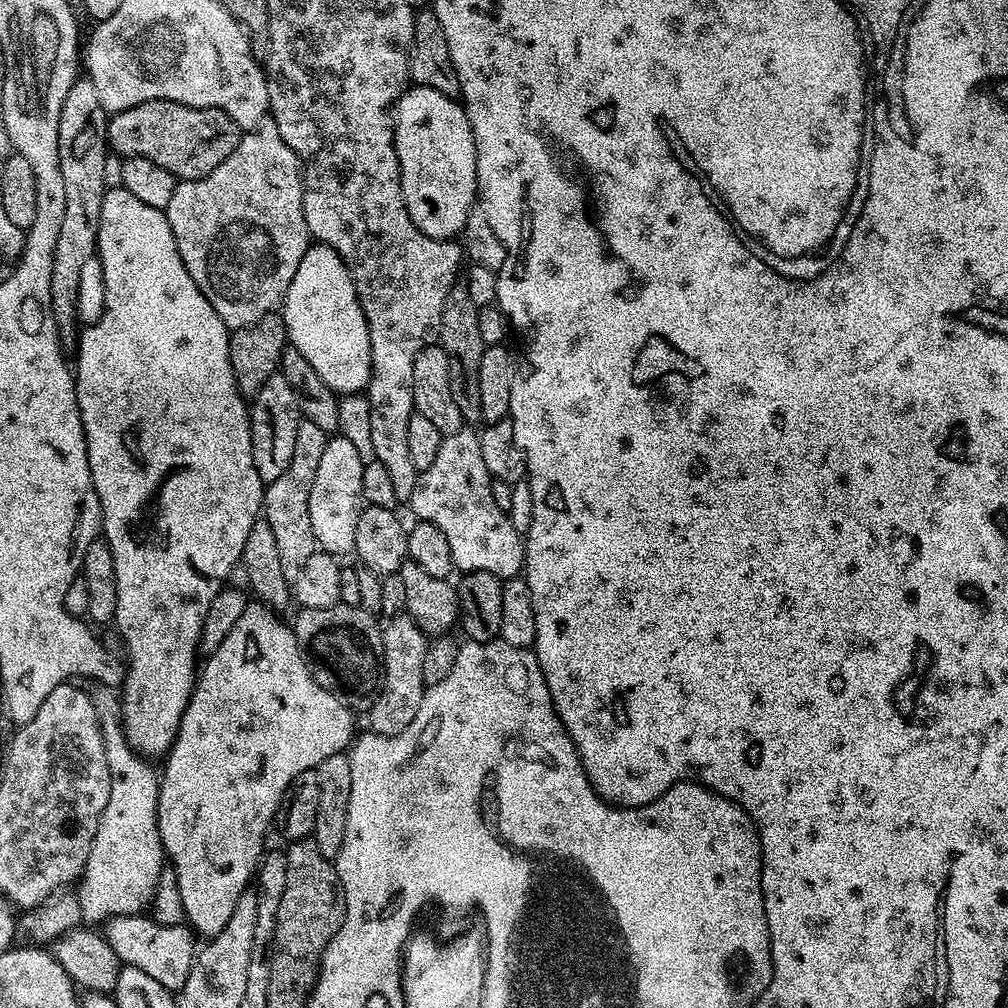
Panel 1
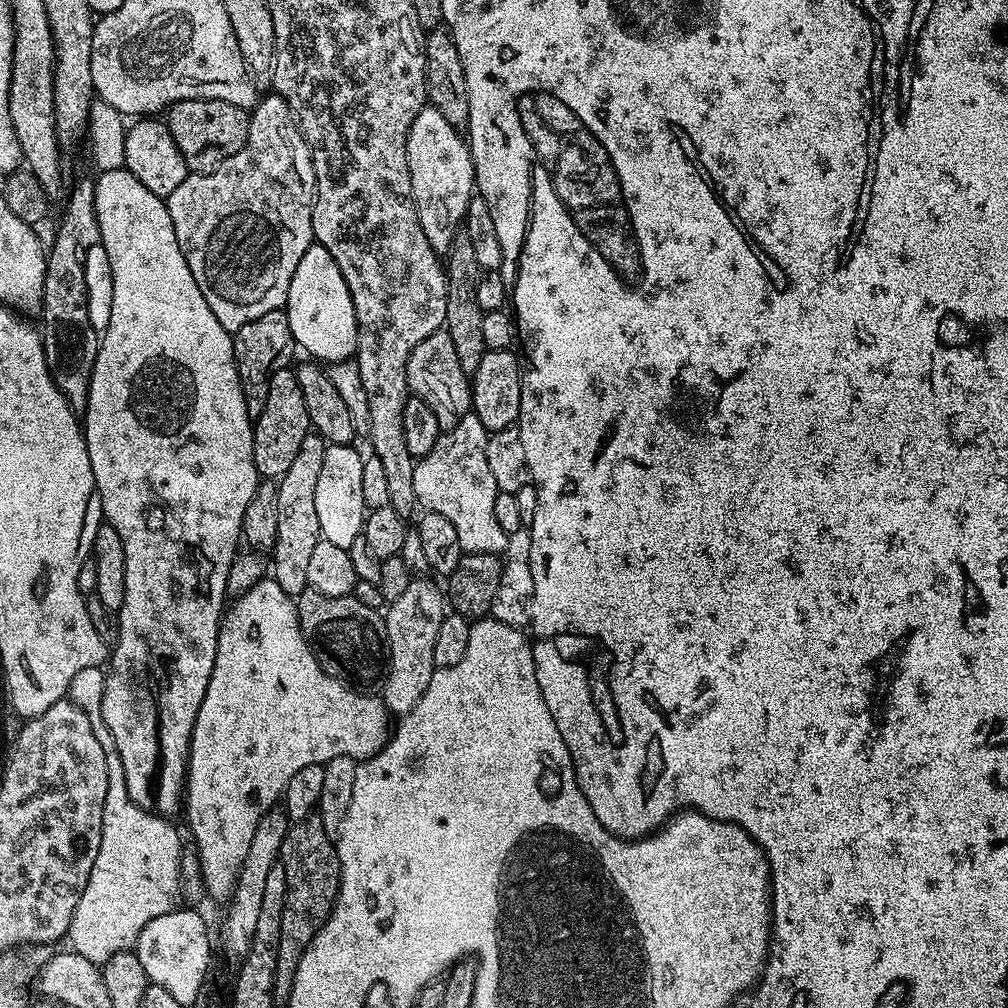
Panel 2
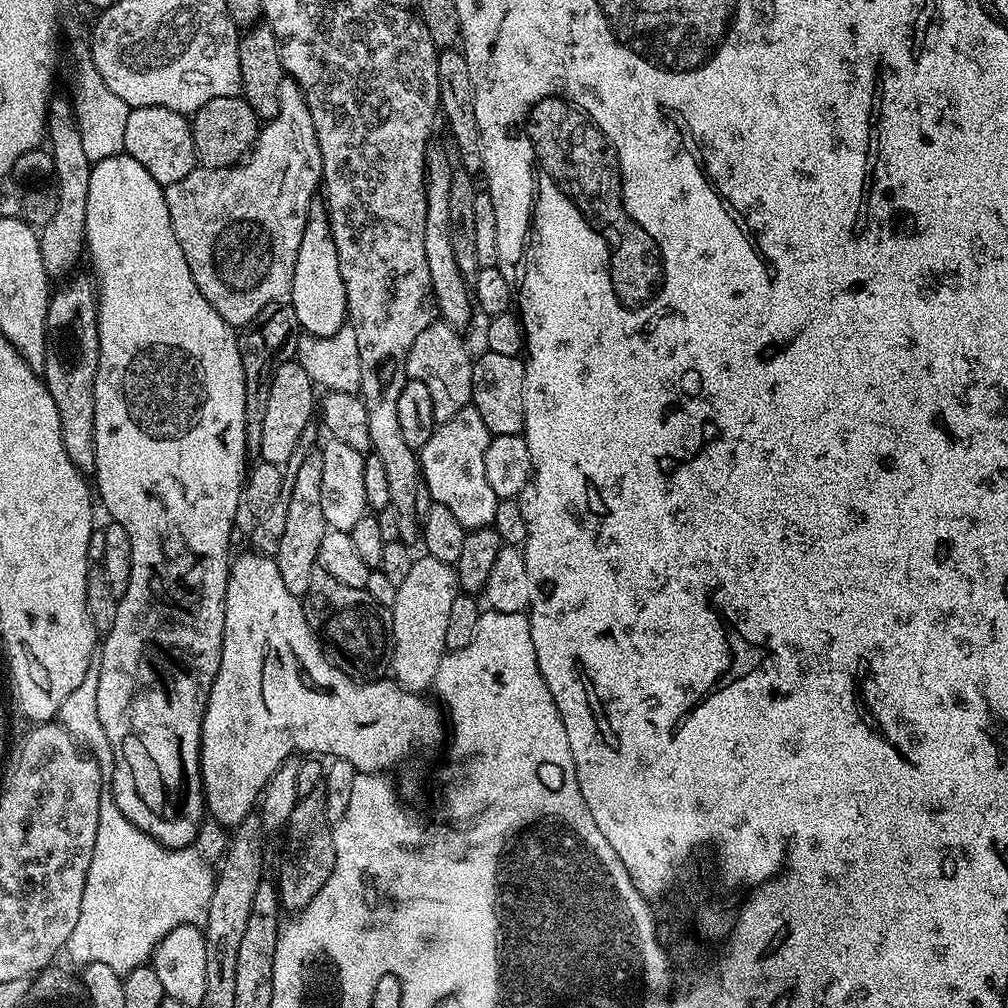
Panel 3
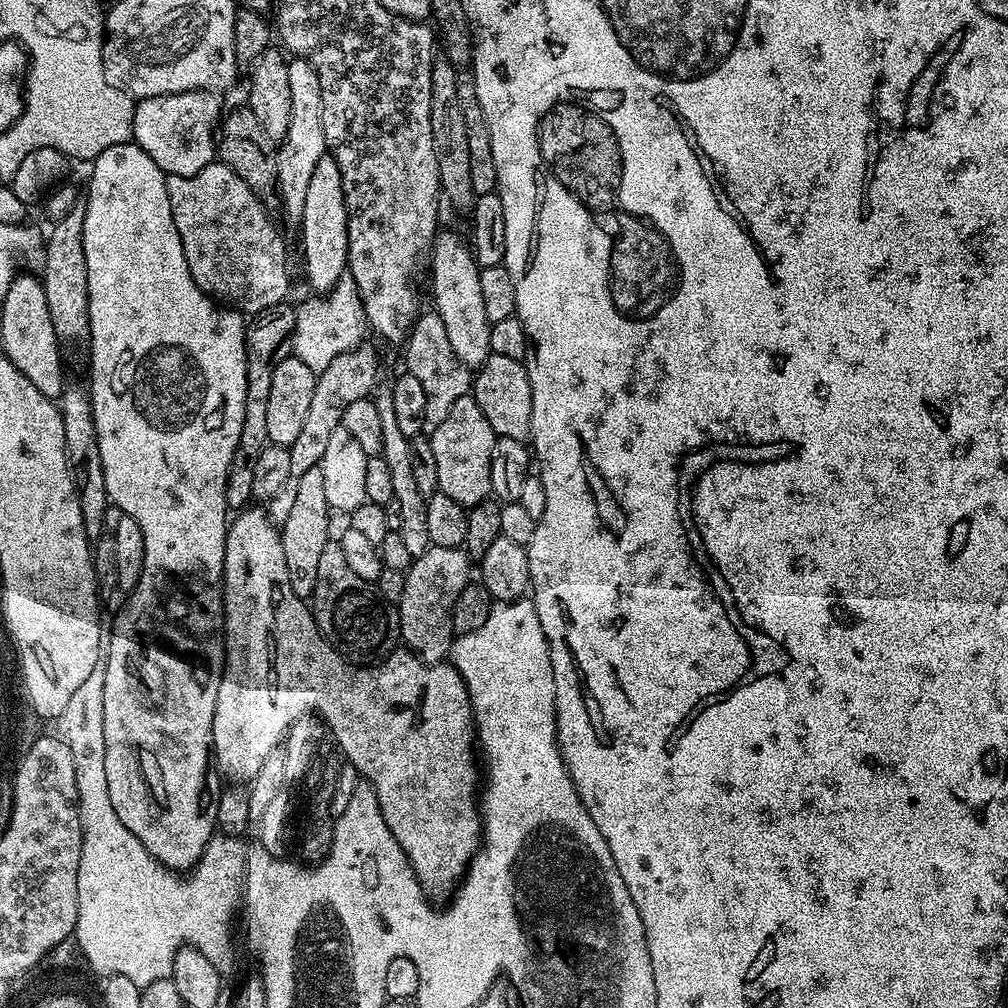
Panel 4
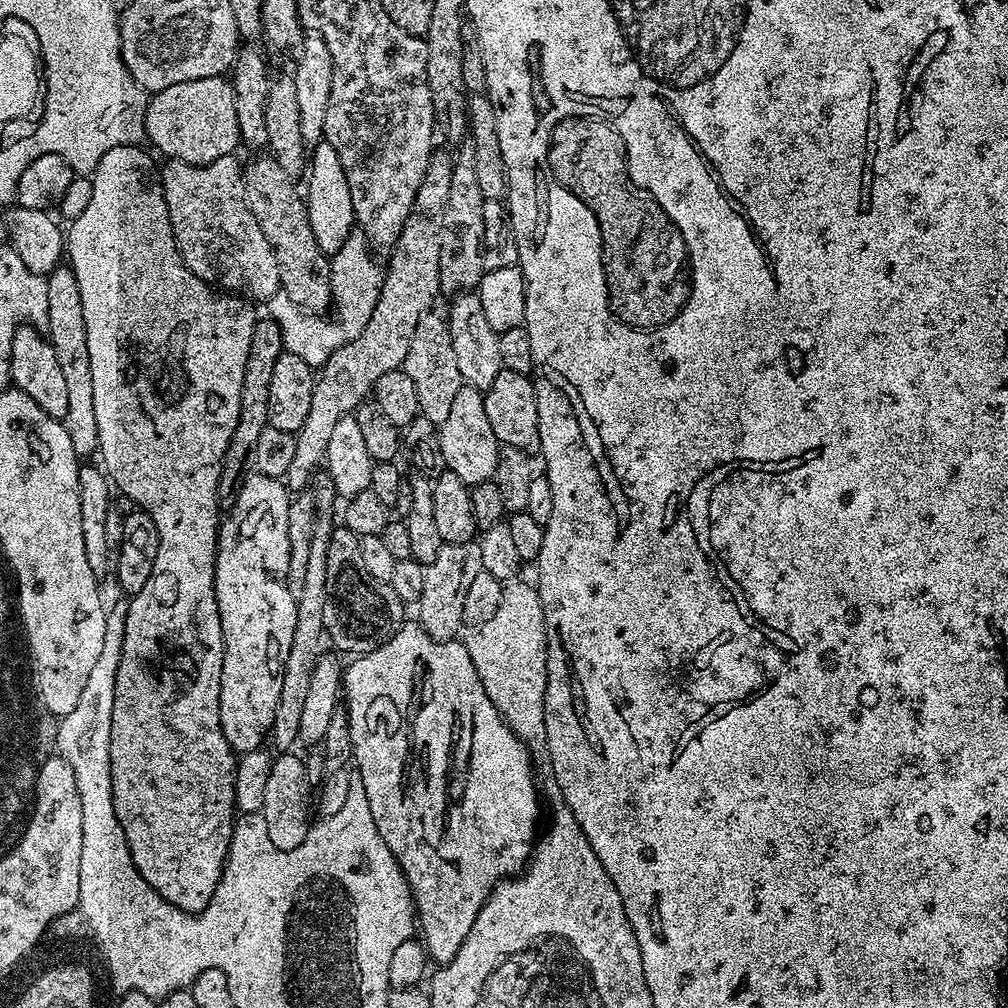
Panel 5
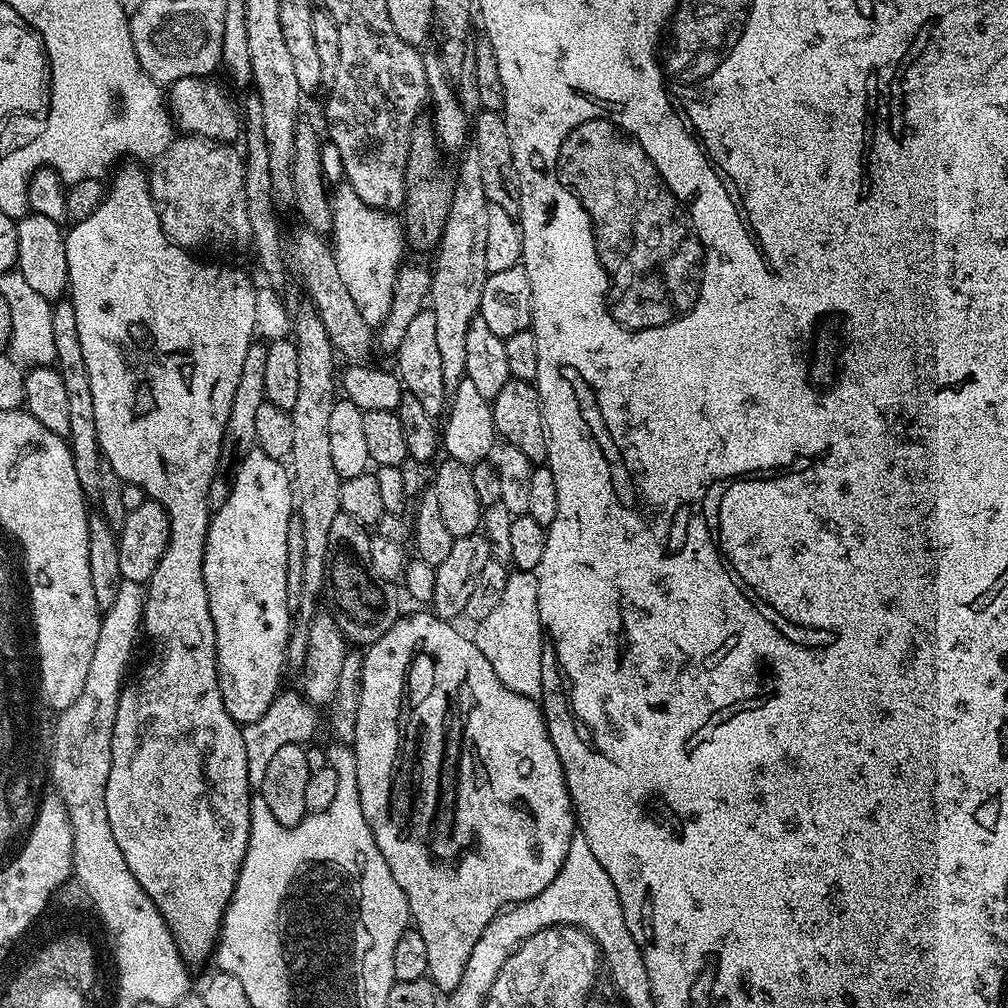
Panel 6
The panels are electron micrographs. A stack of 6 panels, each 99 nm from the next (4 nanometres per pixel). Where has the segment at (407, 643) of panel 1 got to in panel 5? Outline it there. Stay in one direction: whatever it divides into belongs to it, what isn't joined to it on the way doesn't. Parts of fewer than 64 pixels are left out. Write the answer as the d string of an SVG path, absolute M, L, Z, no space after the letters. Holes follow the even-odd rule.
M476 540L457 544L441 543L438 554L432 562L423 565L423 570L421 594L414 603L415 619L426 630L426 634L435 640L453 639L462 628L462 605L466 590L470 590L471 580L484 571L480 545Z

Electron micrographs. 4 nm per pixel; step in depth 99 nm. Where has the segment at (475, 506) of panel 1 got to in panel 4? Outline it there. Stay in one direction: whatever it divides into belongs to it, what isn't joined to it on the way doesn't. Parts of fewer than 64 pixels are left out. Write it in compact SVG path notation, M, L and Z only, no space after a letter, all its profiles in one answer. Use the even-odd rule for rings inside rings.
M471 394L458 398L450 406L450 414L431 429L430 439L434 450L434 466L438 466L438 489L466 510L492 496L490 458L496 441L496 431L486 422L482 406Z

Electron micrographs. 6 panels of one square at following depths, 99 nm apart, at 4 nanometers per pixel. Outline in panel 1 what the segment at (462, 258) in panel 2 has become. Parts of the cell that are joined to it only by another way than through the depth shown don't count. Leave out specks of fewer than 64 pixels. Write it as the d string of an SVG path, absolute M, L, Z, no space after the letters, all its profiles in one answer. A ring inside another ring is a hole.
M462 282L452 285L450 294L446 294L446 306L442 306L442 318L438 329L438 347L446 354L446 363L450 366L450 394L454 394L454 403L462 418L469 425L481 423L480 403L478 402L478 365L482 363L482 354L486 345L482 342L482 333L478 330L478 306L470 298Z

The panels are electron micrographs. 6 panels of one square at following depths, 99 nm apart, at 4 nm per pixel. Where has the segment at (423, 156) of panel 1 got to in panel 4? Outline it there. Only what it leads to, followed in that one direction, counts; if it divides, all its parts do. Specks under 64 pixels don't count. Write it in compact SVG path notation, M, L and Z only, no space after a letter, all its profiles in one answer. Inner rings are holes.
M437 231L431 241L432 252L432 296L436 299L434 311L446 326L450 347L469 370L475 370L486 362L490 354L490 325L486 318L486 306L482 303L480 268L472 255L471 247L464 244L452 232Z

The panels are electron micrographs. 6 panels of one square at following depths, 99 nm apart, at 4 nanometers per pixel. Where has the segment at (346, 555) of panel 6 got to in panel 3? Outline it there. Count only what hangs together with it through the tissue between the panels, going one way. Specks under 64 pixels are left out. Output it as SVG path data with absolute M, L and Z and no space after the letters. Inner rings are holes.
M316 567L310 574L310 590L302 597L306 622L320 639L324 653L338 670L357 682L379 680L392 662L392 609L380 605L366 588L346 586L334 574Z

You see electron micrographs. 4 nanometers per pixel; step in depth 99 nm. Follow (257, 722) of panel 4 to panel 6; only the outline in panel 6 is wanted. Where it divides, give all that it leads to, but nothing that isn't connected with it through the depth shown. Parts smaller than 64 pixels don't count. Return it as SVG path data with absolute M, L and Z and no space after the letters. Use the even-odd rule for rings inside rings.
M254 450L250 454L246 454L246 458L240 463L226 506L222 506L222 510L214 513L208 526L208 537L204 543L204 581L206 582L206 594L210 602L210 614L216 635L216 677L218 678L218 686L222 690L222 702L226 714L230 714L233 722L241 726L250 722L258 722L258 718L262 718L262 714L266 714L266 710L272 705L273 700L276 699L282 688L280 671L285 671L286 668L284 655L286 654L290 631L290 605L286 594L286 530L290 526L290 518L293 514L294 493L289 469L269 454ZM431 610L416 612L413 616L404 614L394 622L394 626L390 626L390 630L386 630L386 634L382 634L382 638L367 645L363 653L361 704L358 706L354 743L362 814L374 834L374 842L378 842L378 850L382 850L382 858L386 858L386 866L390 866L390 874L394 874L394 882L398 882L398 886L402 886L402 894L406 894L411 923L422 934L422 942L426 942L428 976L444 994L452 993L460 984L466 962L480 941L485 926L505 908L540 896L552 885L558 870L564 865L570 842L578 832L562 762L558 758L558 750L554 750L554 742L550 742L548 723L544 720L541 705L535 699L520 696L507 688L498 674L494 674L494 666L486 662L482 650L478 650L475 639L471 635L463 636L456 626L440 619Z

